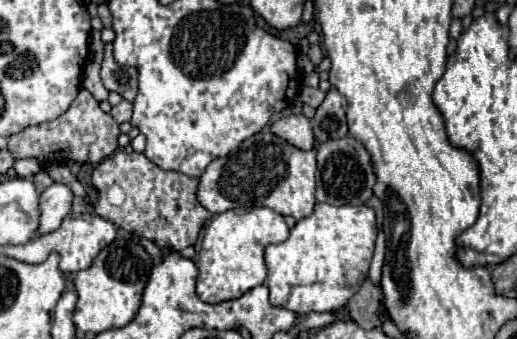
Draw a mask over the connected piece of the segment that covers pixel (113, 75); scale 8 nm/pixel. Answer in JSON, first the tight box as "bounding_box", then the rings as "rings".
{"bounding_box":[100,44,138,102],"rings":[[[112,44],[104,46],[104,62],[100,70],[106,90],[118,92],[122,98],[132,102],[138,94],[138,72],[130,66],[120,66],[112,56]]]}

